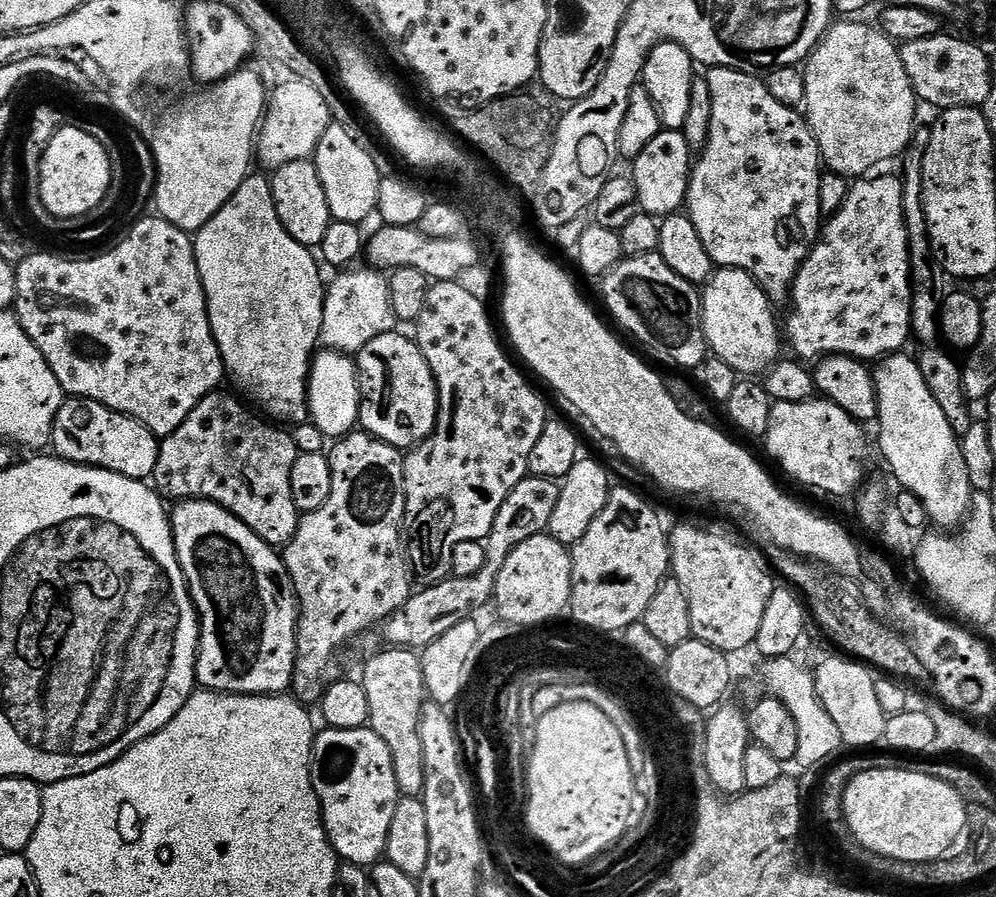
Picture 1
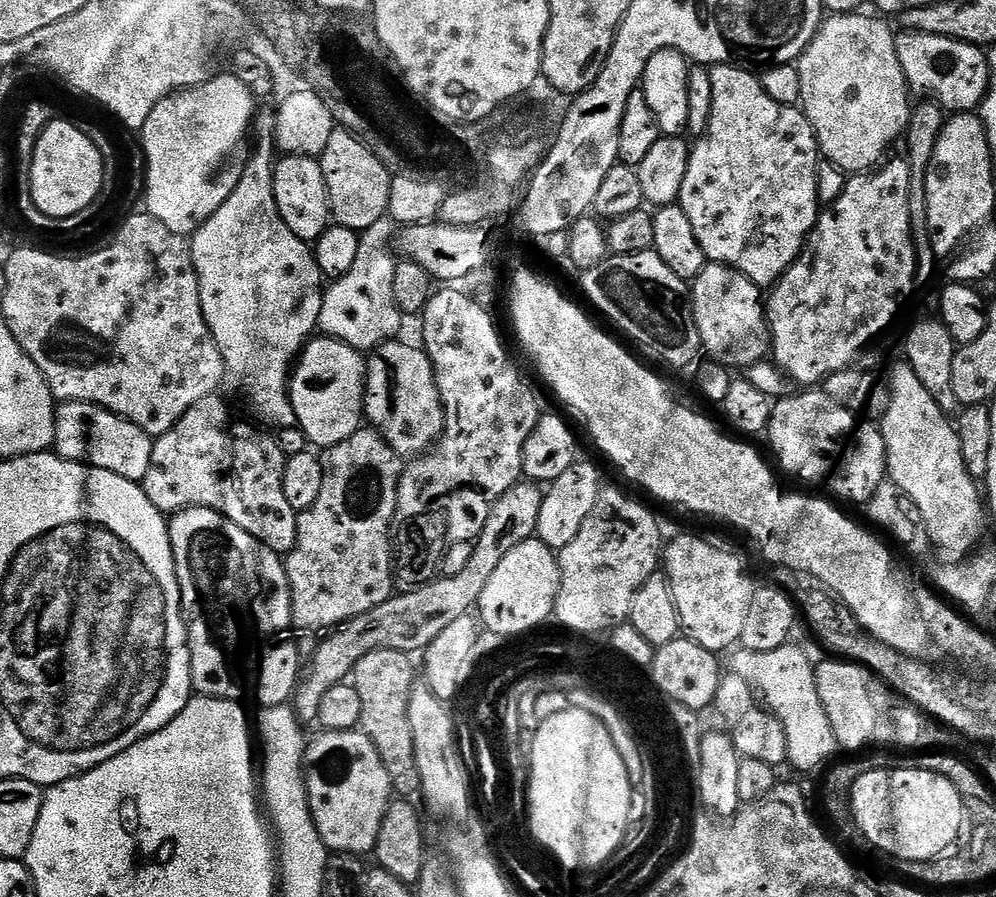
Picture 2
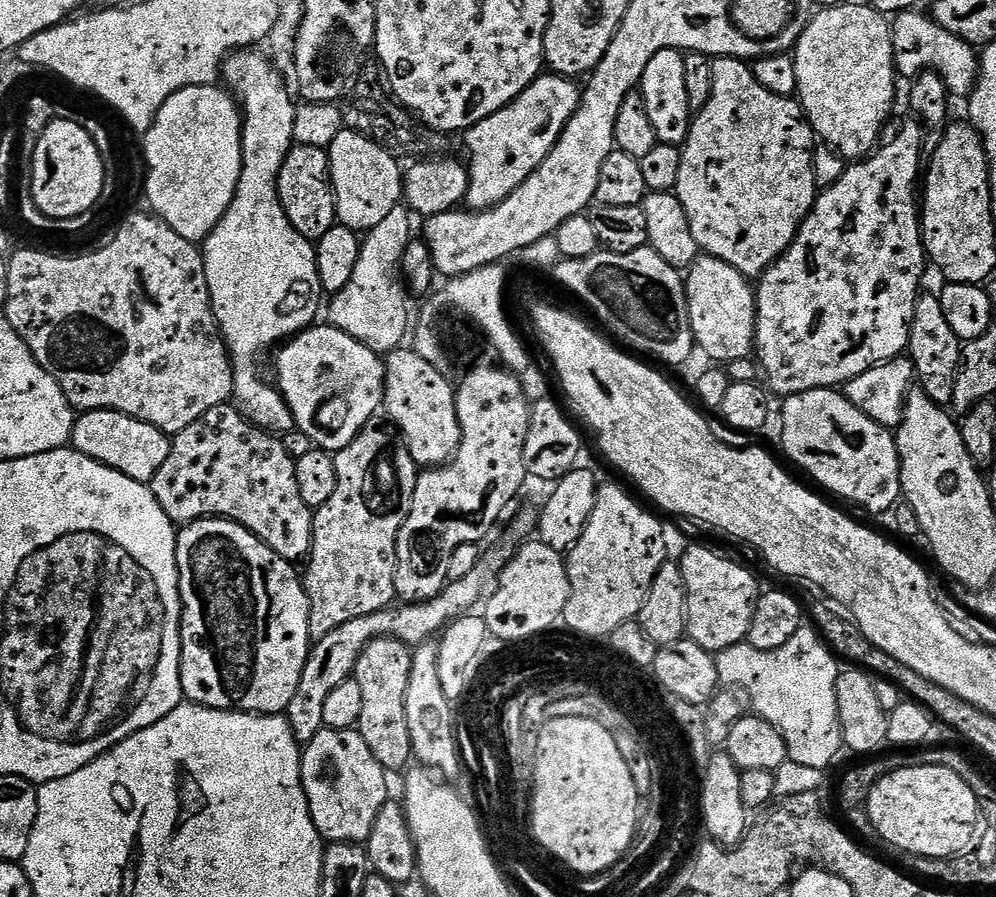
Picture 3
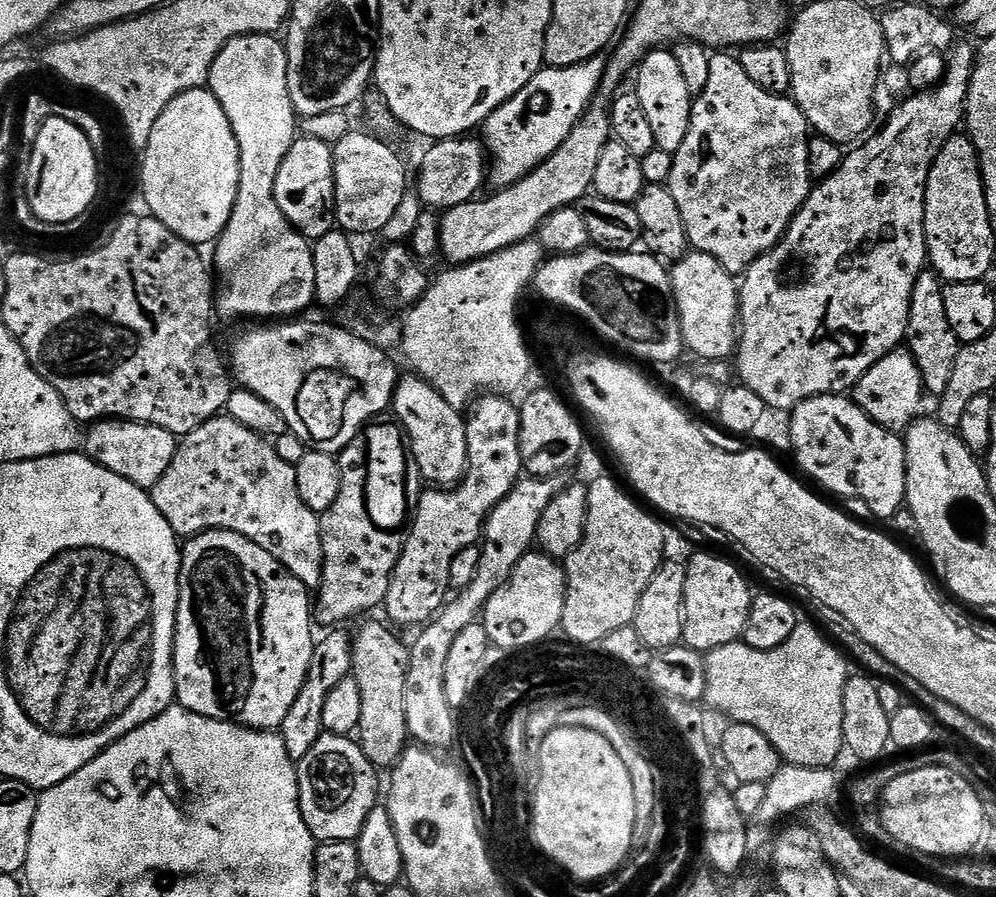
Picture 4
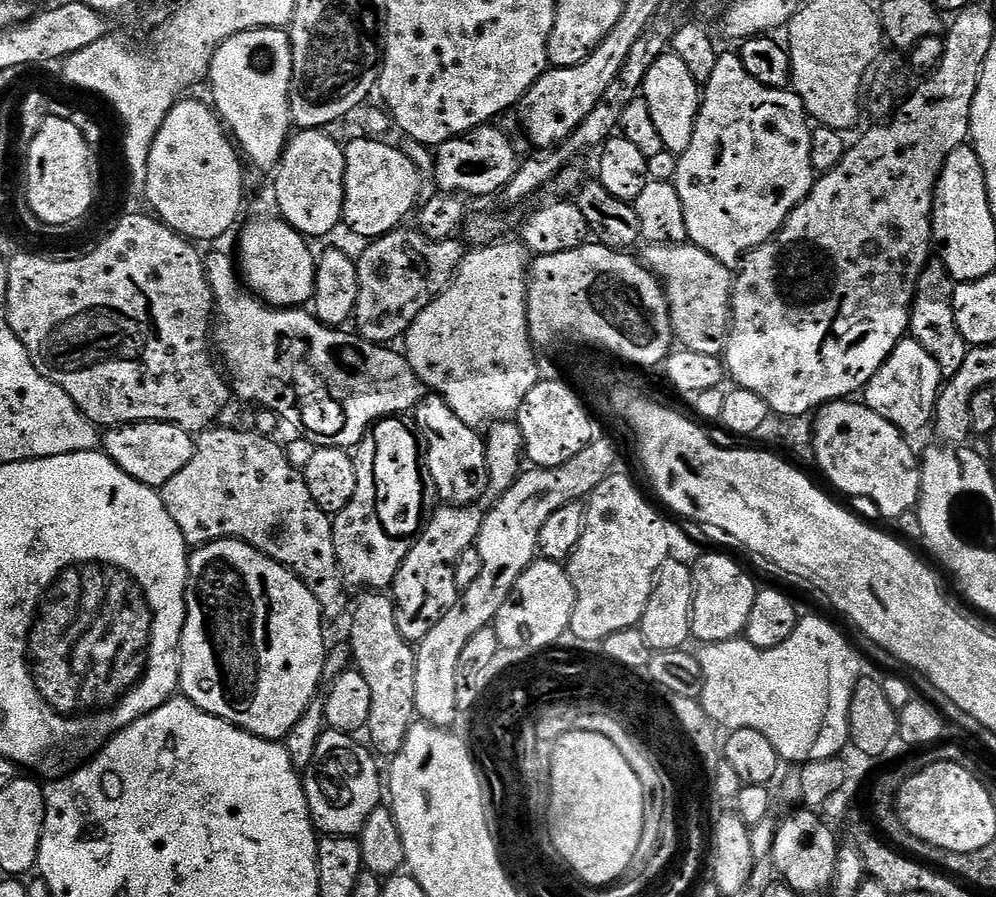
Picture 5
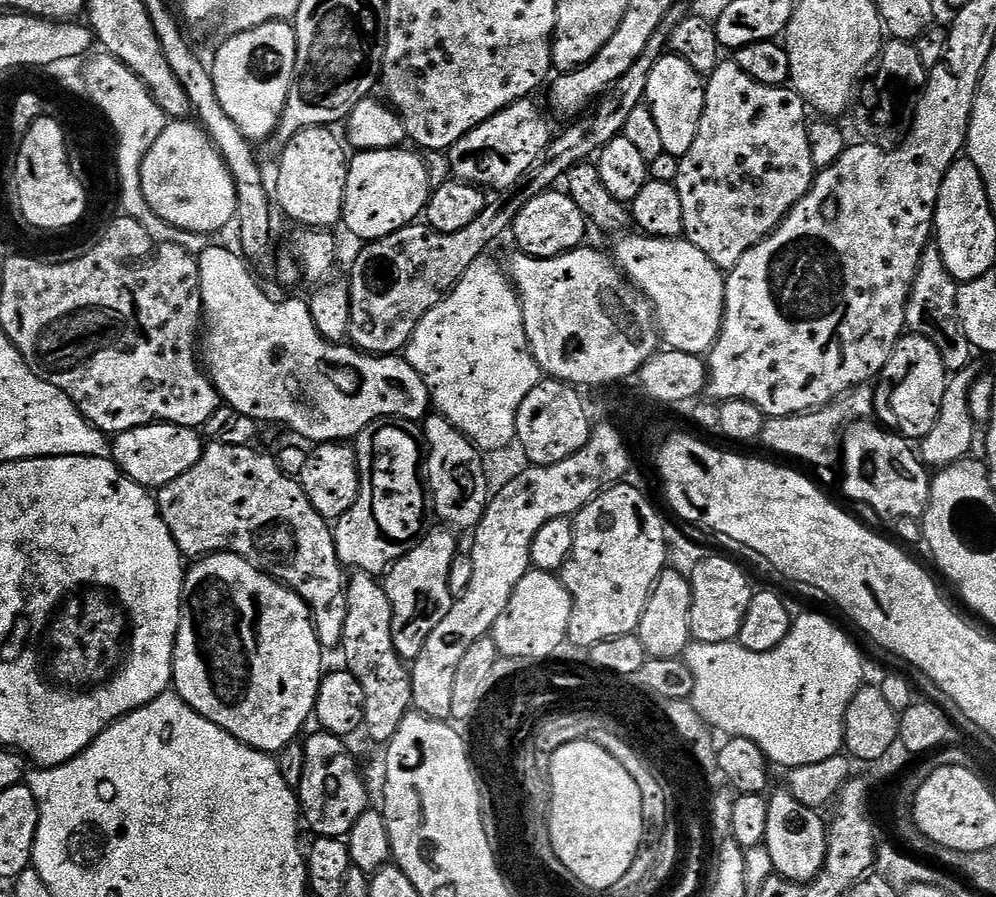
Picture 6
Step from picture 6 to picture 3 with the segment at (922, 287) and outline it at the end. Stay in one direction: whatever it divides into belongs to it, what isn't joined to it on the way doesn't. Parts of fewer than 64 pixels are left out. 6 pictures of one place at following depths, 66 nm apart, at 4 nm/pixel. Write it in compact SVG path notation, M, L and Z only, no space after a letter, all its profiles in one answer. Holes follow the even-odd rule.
M924 294L917 299L906 352L912 361L919 391L925 392L938 405L951 405L956 373L960 370L962 342L954 334L954 330L950 330L950 322L946 322L946 314L942 314L939 295Z

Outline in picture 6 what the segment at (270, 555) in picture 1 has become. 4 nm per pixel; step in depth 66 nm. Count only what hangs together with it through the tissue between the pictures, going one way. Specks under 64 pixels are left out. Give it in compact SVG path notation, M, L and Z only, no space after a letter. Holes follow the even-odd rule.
M217 550L199 557L196 564L186 572L186 615L180 621L180 632L176 635L176 661L172 664L175 691L184 701L196 708L204 716L210 716L218 724L223 724L230 732L235 732L241 738L258 742L265 750L283 750L297 739L303 730L304 723L313 719L316 710L316 699L320 693L320 681L325 675L325 649L320 646L320 639L316 633L316 625L312 622L312 609L299 591L279 584L268 572L263 572L256 564L251 564L236 550Z

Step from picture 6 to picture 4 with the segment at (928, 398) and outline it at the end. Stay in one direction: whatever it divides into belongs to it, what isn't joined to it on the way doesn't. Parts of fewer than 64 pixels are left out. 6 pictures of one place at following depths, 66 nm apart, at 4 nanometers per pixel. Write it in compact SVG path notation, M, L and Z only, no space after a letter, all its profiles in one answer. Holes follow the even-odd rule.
M897 350L886 354L877 364L870 366L866 374L855 386L854 399L857 406L864 411L878 426L886 430L903 434L921 415L920 407L924 404L926 389L924 378L920 373L918 362L911 351Z

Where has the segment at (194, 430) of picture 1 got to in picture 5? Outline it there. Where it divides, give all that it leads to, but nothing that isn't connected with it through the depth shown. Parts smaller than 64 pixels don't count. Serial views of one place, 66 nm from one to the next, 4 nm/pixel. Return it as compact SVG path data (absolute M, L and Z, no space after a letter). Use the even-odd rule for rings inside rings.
M212 426L199 433L190 462L186 462L186 466L182 466L182 470L178 470L178 474L174 474L174 478L159 489L170 518L174 518L178 530L182 530L184 541L190 546L199 546L214 540L242 540L264 556L291 568L319 598L321 605L338 603L342 577L336 564L333 517L314 502L303 471L292 466L287 461L285 449L267 435L255 430L239 432L236 428L220 427Z

